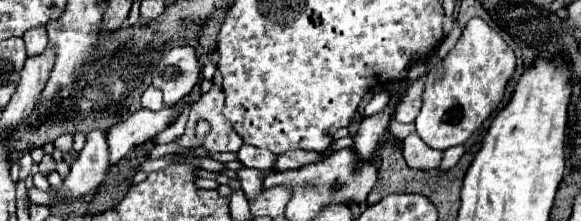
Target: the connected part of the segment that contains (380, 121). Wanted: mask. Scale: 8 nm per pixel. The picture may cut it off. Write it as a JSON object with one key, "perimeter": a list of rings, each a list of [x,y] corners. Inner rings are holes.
{"perimeter":[[[398,98],[390,100],[390,104],[380,114],[374,114],[374,116],[368,116],[362,120],[360,130],[354,136],[354,150],[358,152],[360,158],[370,158],[372,152],[378,148],[378,140],[386,132],[390,116],[396,110],[396,104],[398,104]]]}

